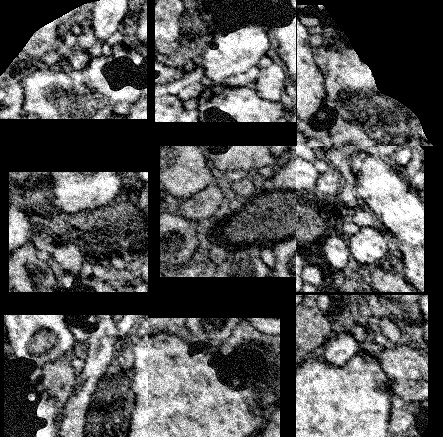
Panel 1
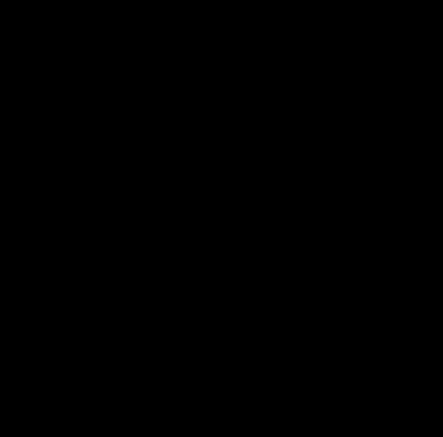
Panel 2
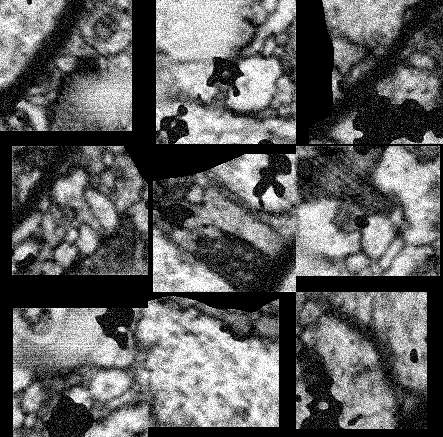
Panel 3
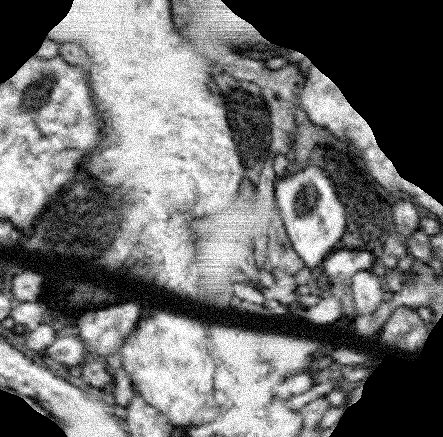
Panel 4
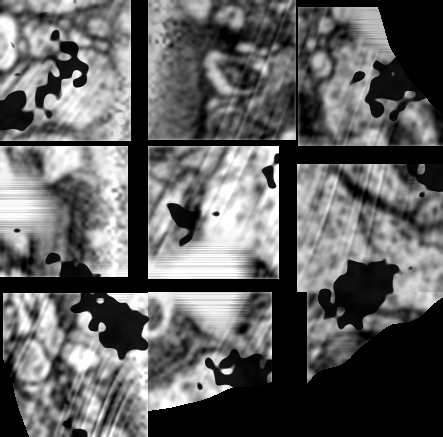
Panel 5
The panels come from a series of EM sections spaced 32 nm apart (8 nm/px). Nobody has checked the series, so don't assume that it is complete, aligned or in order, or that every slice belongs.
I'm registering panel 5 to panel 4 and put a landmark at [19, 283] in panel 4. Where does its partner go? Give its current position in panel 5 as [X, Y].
[238, 11]

